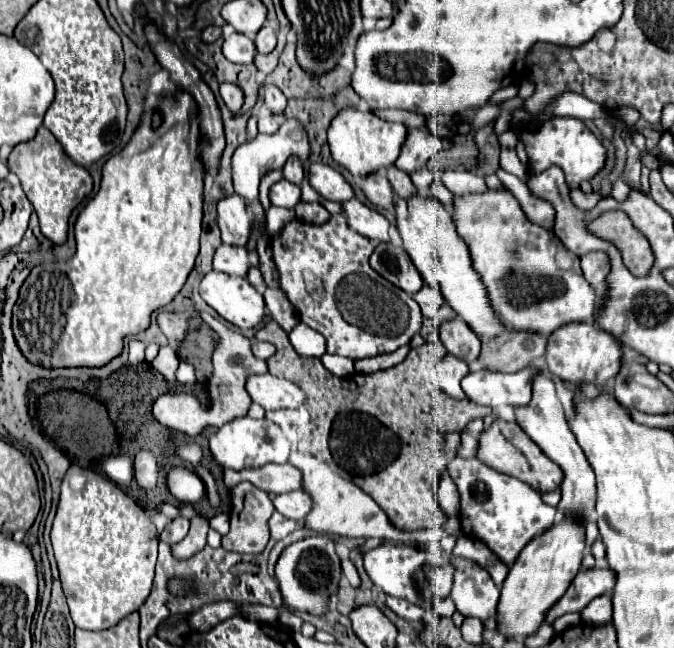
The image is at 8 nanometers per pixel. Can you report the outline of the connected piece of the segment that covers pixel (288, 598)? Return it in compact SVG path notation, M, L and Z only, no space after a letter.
M314 535L288 545L276 563L274 573L282 593L284 609L296 609L316 617L324 617L328 613L328 599L338 593L342 565L336 555L334 541L328 535Z

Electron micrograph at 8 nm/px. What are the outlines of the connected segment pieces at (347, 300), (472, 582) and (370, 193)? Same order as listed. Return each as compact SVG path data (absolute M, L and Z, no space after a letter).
M332 215L326 223L322 225L312 225L312 223L304 223L300 219L292 219L278 235L274 235L270 239L270 247L272 247L272 257L274 257L274 263L276 263L276 269L278 269L278 275L280 275L280 289L286 293L288 297L288 291L300 291L298 295L290 297L290 303L296 307L298 315L300 315L300 321L306 323L308 327L312 327L314 331L318 331L324 339L326 339L326 345L328 345L328 353L336 353L336 355L342 355L342 357L350 357L350 359L364 359L364 357L370 357L370 355L384 355L384 353L392 353L396 351L398 347L404 347L410 343L410 339L420 331L422 327L422 311L420 307L416 305L416 301L404 293L402 289L394 287L390 281L386 281L384 277L380 277L370 265L368 265L368 257L372 255L372 241L366 239L366 237L360 237L360 233L352 231L344 219L344 215Z
M452 557L452 563L456 565L456 577L450 597L456 609L464 617L476 617L480 621L494 617L500 589L488 573L484 573L474 561L464 561L460 557Z
M374 173L372 177L362 177L358 179L362 191L366 193L366 197L378 205L378 207L384 207L388 211L394 211L394 205L396 205L396 191L394 187L390 185L386 173Z

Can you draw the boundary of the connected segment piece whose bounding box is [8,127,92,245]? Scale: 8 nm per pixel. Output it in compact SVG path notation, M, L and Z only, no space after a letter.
M40 127L34 139L26 143L18 143L14 147L14 151L8 157L8 167L12 173L20 177L22 189L38 213L42 233L52 243L58 243L58 245L64 243L68 237L70 213L80 201L84 201L84 197L92 193L90 173L64 153L58 139L46 127Z

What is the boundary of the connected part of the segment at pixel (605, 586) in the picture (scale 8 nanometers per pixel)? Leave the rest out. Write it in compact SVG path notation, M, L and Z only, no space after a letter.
M582 569L566 589L566 593L546 611L546 623L552 623L556 617L572 611L584 609L594 597L610 593L614 577L610 569Z

